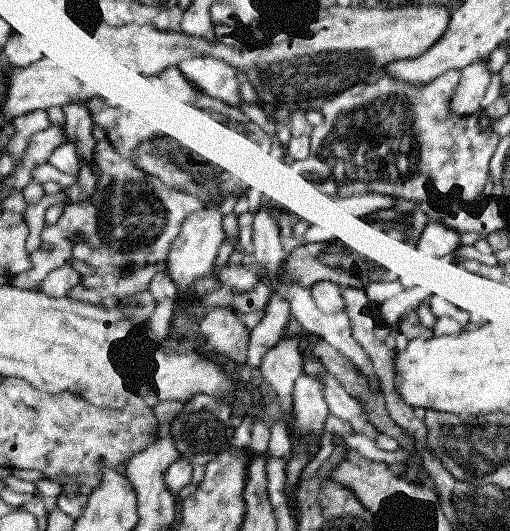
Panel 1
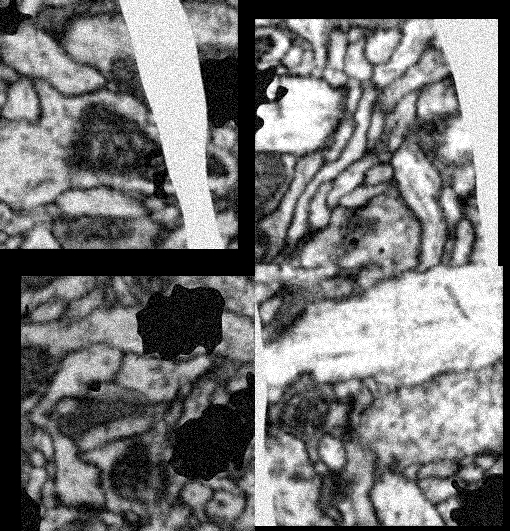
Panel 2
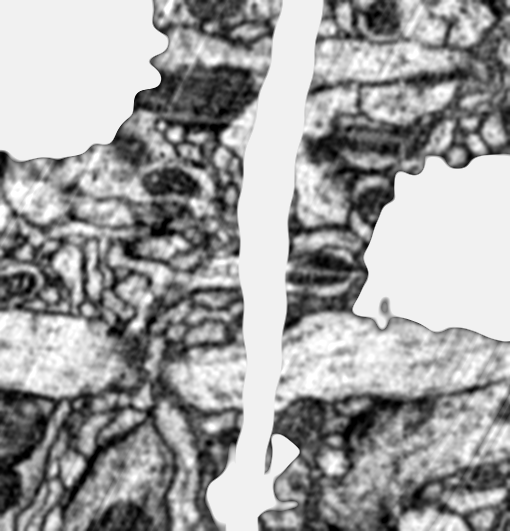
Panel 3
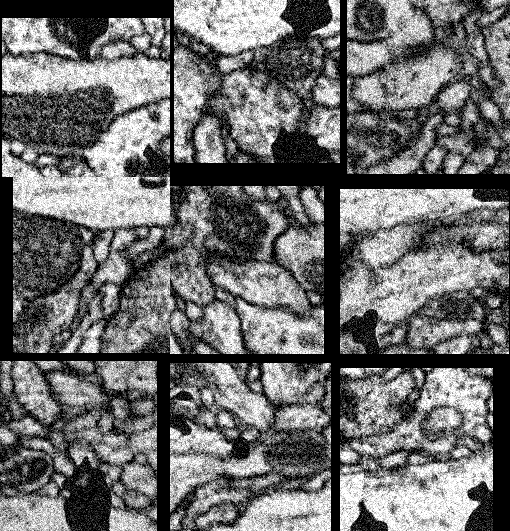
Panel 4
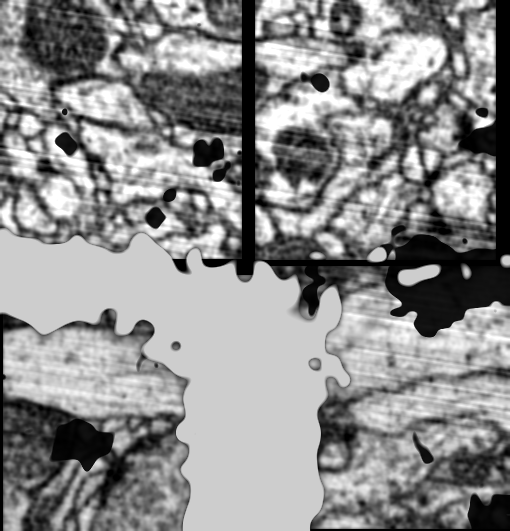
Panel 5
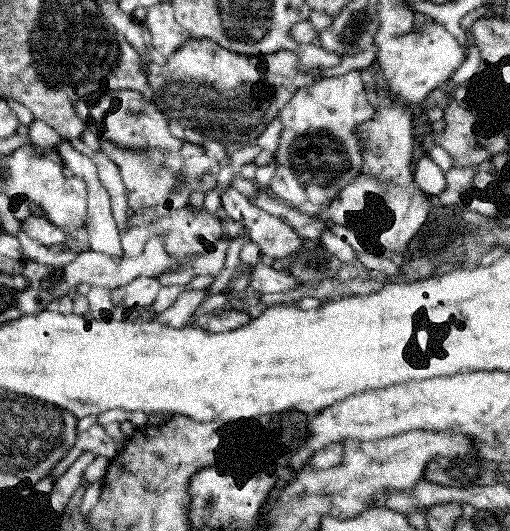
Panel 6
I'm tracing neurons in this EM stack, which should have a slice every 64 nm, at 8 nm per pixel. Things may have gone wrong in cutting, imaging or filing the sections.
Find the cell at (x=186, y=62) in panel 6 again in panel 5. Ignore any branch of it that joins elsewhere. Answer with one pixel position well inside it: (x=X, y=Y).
(x=214, y=85)

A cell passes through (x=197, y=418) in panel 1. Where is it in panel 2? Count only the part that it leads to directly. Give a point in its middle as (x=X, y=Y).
(x=308, y=410)

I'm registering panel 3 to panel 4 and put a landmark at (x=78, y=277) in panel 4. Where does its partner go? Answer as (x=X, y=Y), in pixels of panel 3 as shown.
(x=41, y=452)

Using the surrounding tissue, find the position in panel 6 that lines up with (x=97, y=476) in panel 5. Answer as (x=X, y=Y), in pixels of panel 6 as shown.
(x=94, y=467)

